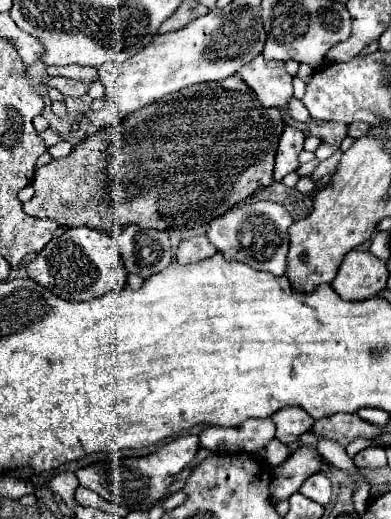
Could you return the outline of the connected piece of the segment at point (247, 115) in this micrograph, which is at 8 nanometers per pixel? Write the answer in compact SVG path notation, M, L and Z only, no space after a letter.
M232 75L224 81L214 81L214 83L200 83L200 85L192 85L188 89L182 89L180 93L172 93L168 97L164 97L164 101L156 101L156 105L148 105L148 109L142 109L140 113L130 115L128 119L124 119L118 125L112 127L104 127L94 131L92 135L88 135L68 157L64 159L52 159L48 165L38 167L34 173L34 197L30 201L24 203L24 211L32 217L40 217L40 219L54 219L58 225L66 225L66 227L94 227L100 231L106 231L110 235L116 235L116 229L122 229L124 225L138 225L142 229L192 229L192 227L200 227L212 219L216 219L220 213L228 211L232 205L244 201L246 197L250 197L252 193L256 193L262 187L268 187L274 179L272 179L272 169L274 169L274 153L278 147L278 141L284 133L284 117L282 111L272 107L262 107L260 101L256 101L256 93L252 93L252 89L248 89L248 85L238 77Z

